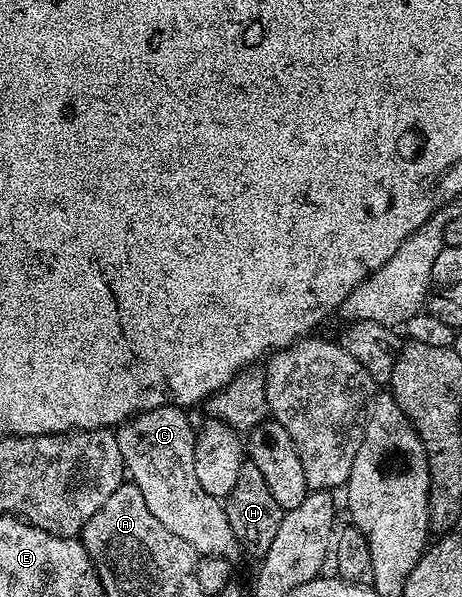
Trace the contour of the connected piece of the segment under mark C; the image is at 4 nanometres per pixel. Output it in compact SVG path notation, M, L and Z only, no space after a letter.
M156 407L150 411L138 411L132 419L126 419L124 423L116 428L115 434L119 441L119 453L125 462L125 469L128 478L139 489L139 493L143 493L143 501L147 501L147 509L151 509L151 513L155 513L155 517L167 529L171 529L171 533L175 533L175 537L183 537L183 541L187 541L187 545L191 545L191 549L197 551L198 556L203 555L221 555L223 558L230 561L236 561L240 555L243 555L243 548L237 542L235 533L231 529L231 521L227 521L227 513L223 506L222 500L211 497L211 493L203 493L203 485L199 485L199 477L195 477L195 441L197 440L195 434L195 427L189 424L189 419L184 410L179 407Z

